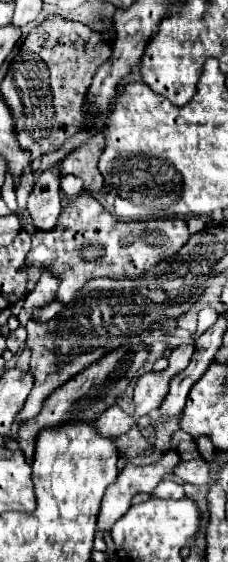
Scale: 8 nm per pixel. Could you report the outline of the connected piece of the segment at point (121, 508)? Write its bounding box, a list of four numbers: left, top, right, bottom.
[99,451,183,531]

